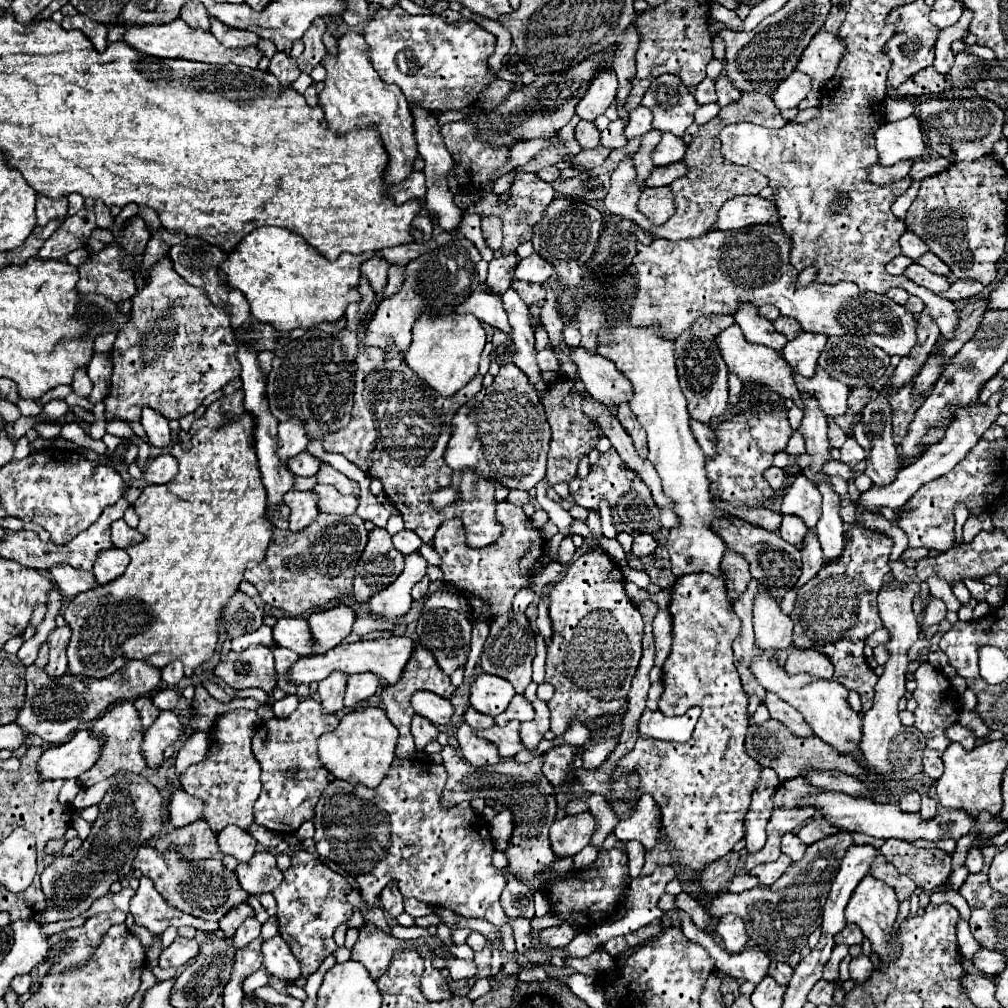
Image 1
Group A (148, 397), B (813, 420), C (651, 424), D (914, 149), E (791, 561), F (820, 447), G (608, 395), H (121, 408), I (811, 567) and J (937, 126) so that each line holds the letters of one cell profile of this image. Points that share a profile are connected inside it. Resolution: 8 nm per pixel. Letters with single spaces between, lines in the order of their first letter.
A H
B F
C
D
E
G
I
J

